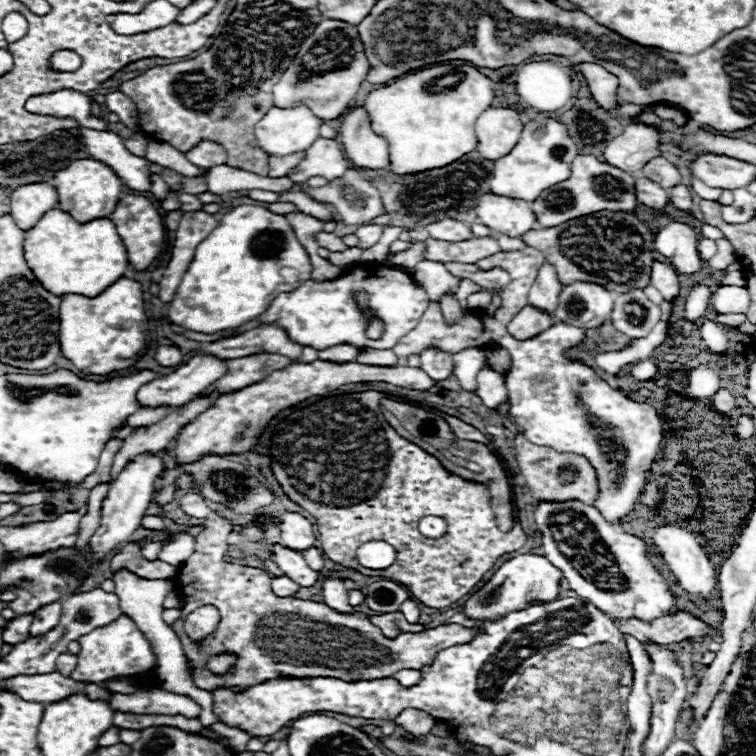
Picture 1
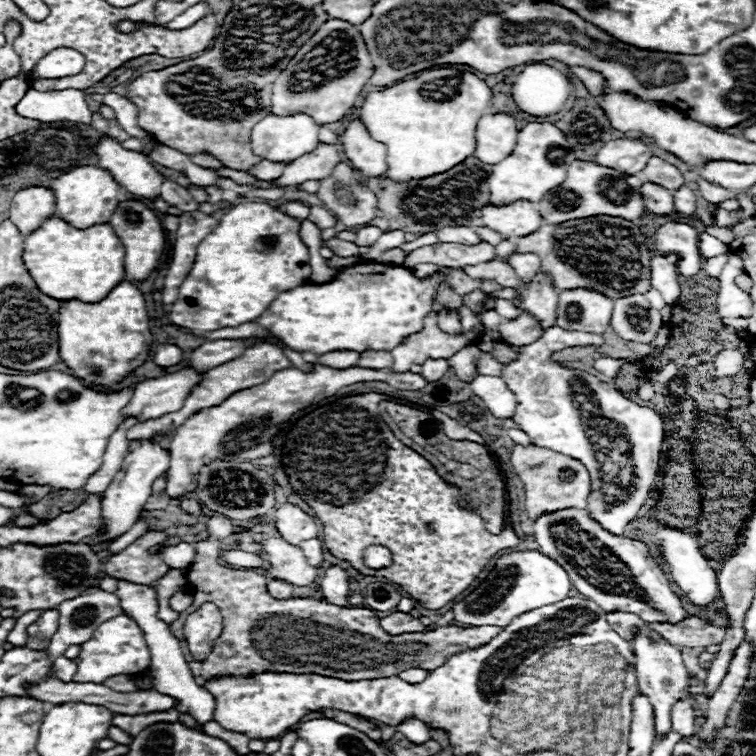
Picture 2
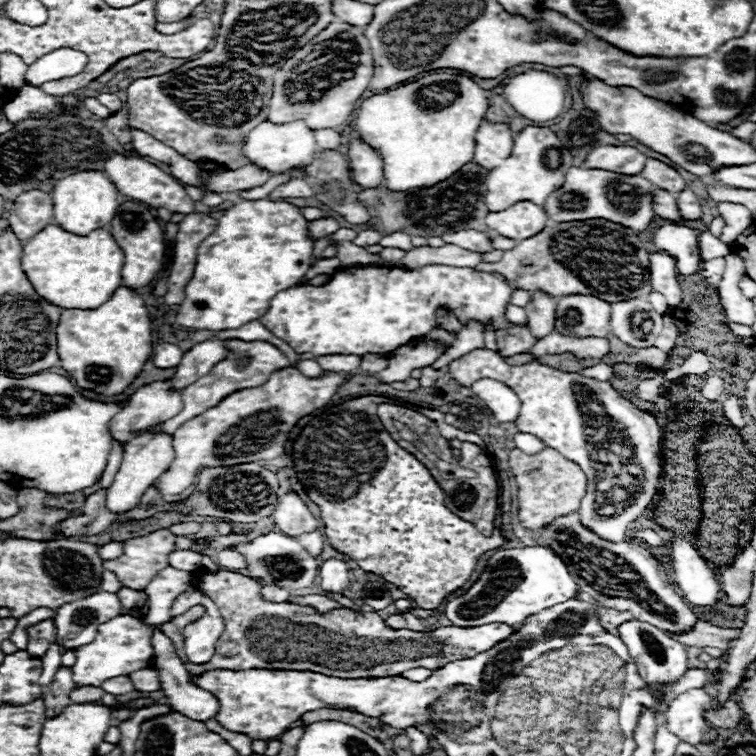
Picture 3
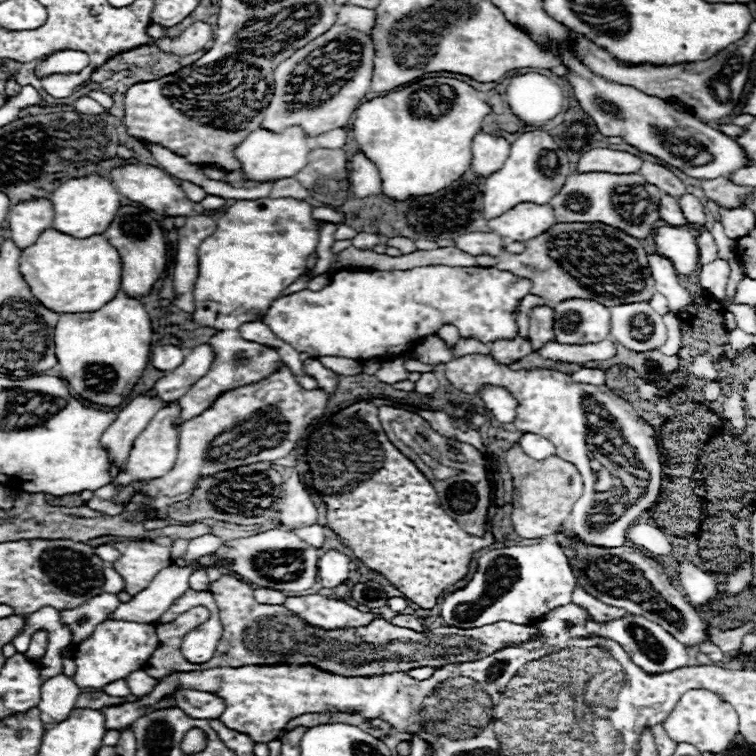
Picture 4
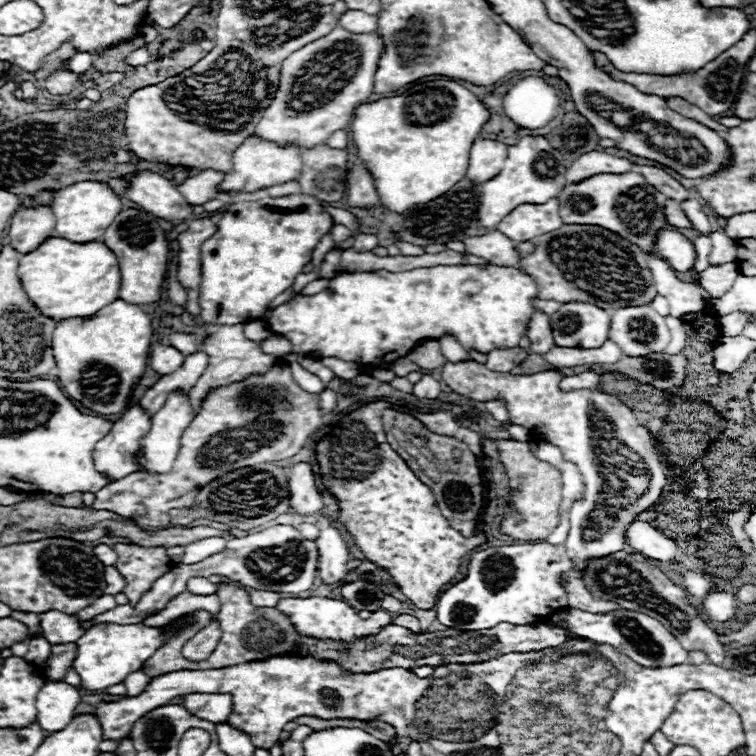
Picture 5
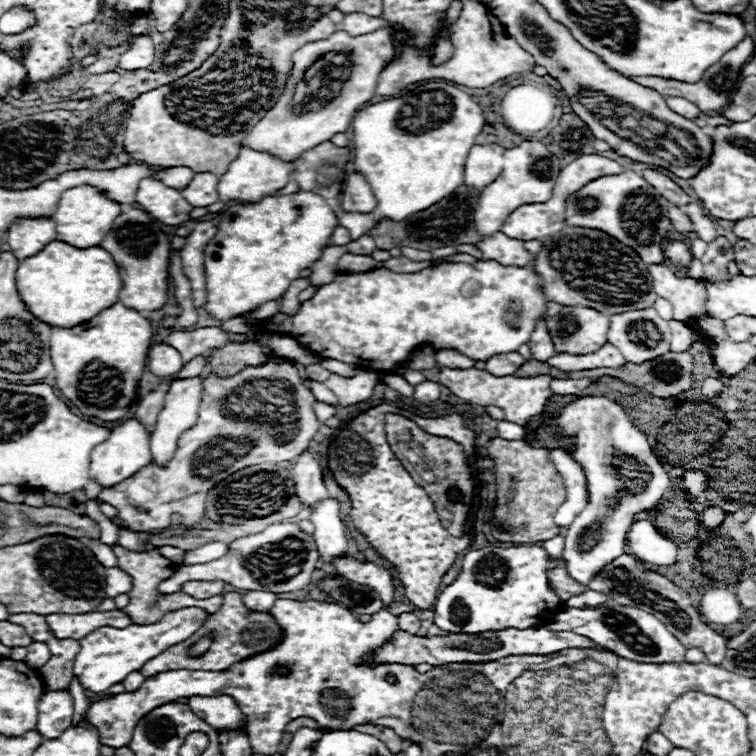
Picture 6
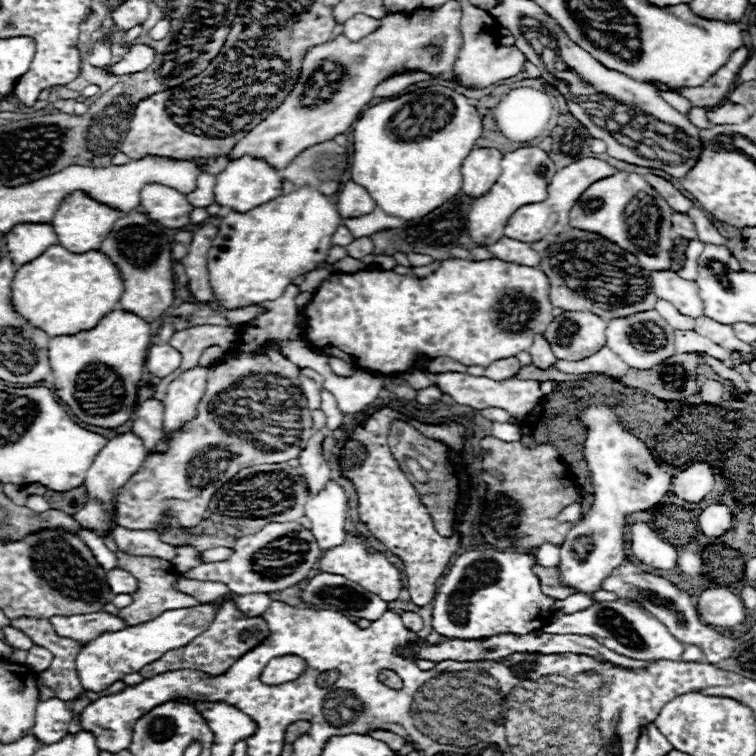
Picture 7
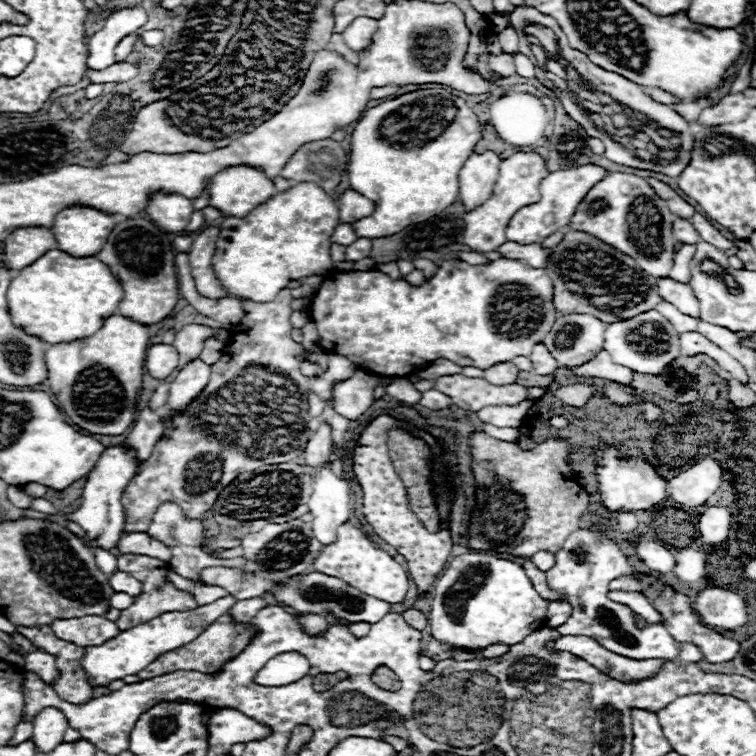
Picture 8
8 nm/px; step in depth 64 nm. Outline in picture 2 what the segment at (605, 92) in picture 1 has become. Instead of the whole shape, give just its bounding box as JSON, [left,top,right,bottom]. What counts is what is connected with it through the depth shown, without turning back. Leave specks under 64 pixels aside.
[570,66,608,96]

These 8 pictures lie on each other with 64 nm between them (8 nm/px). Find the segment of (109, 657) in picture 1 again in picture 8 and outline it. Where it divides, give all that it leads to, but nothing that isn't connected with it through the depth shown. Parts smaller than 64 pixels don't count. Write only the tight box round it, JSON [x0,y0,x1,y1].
[82,596,236,686]

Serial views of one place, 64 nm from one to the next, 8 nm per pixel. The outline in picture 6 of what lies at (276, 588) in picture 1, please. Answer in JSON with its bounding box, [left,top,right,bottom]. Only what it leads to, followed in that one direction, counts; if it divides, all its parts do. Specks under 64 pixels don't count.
[244,590,276,612]

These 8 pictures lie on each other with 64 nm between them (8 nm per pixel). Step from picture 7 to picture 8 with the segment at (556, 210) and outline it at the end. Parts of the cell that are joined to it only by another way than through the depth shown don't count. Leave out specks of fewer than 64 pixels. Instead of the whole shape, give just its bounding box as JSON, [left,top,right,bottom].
[506,164,608,244]

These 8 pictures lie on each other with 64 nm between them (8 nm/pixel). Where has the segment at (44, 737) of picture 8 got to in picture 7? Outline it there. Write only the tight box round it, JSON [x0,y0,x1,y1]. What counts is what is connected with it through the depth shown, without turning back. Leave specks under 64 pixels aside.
[30,698,72,744]

